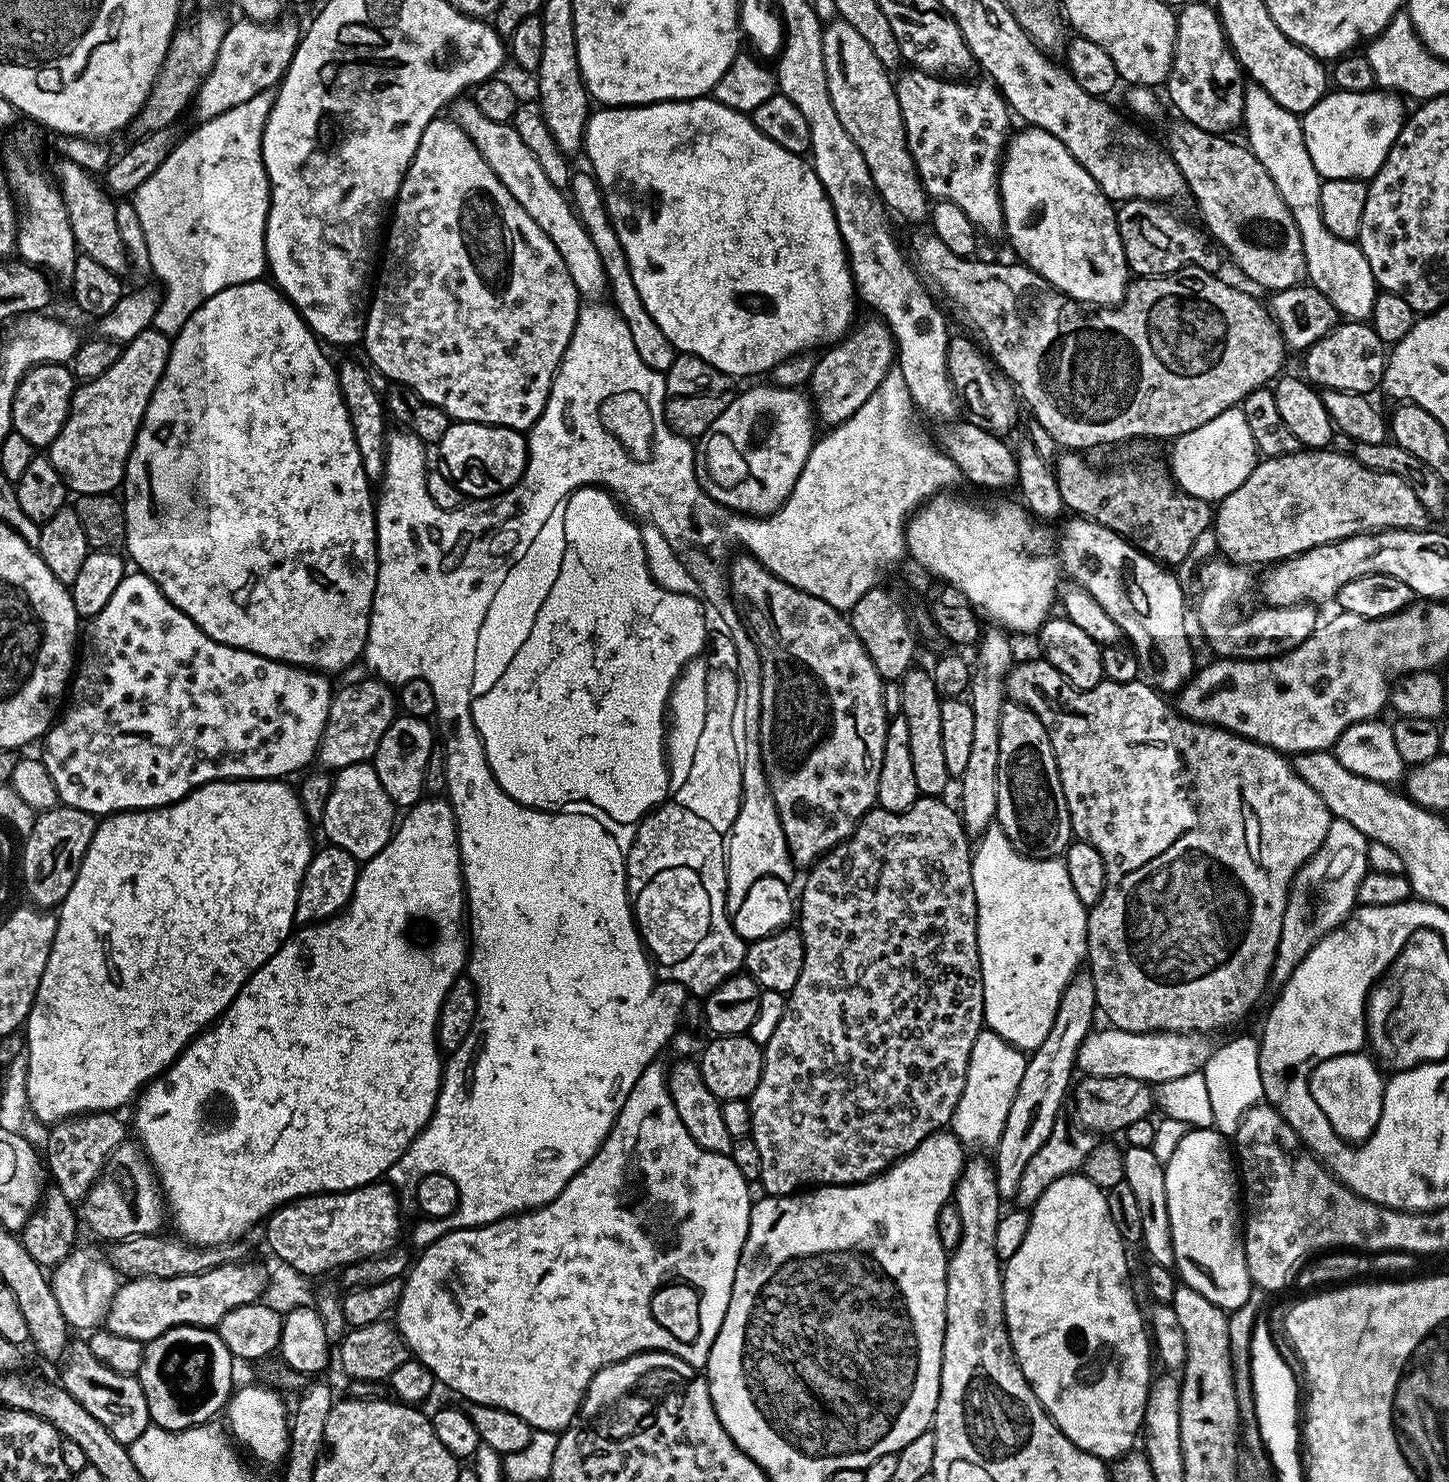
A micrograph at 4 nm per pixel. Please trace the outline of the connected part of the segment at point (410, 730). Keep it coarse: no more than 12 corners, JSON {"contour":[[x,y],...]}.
{"contour":[[400,714],[378,742],[376,773],[397,809],[425,795],[428,720]]}

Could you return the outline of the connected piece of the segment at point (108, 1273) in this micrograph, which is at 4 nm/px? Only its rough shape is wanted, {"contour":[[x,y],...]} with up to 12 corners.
{"contour":[[96,1248],[51,1269],[69,1329],[99,1329],[122,1283]]}

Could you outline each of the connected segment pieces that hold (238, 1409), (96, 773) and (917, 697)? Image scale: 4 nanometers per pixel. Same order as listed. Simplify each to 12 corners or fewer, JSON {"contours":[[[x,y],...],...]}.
{"contours":[[[237,1387],[226,1405],[231,1439],[254,1459],[288,1454],[290,1408],[277,1389]],[[129,571],[42,740],[63,807],[317,759],[325,673]],[[919,666],[899,681],[920,796],[943,797],[940,691]]]}

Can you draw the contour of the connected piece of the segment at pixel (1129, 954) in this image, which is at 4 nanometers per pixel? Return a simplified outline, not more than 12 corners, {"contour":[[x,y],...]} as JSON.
{"contour":[[1013,663],[1111,1027],[1213,1034],[1270,988],[1330,813],[1151,684]]}

